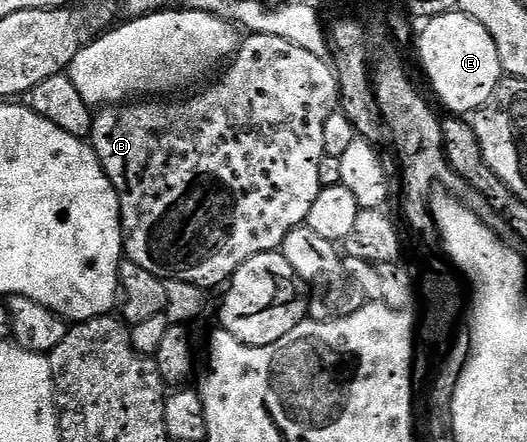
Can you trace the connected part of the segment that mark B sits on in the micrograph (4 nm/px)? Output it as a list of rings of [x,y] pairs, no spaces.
[[[249,33],[244,40],[240,42],[239,48],[233,54],[231,60],[224,66],[225,74],[218,79],[214,85],[206,84],[202,93],[197,93],[194,97],[189,97],[186,101],[177,101],[181,99],[141,99],[136,103],[122,103],[120,105],[111,105],[102,108],[100,112],[94,116],[93,131],[91,134],[91,144],[93,146],[93,154],[99,159],[99,163],[103,167],[105,177],[111,179],[111,183],[115,187],[115,191],[119,195],[119,207],[121,208],[121,235],[123,238],[123,253],[126,258],[135,263],[139,263],[139,267],[143,267],[143,271],[151,271],[151,275],[160,277],[165,281],[182,281],[183,283],[195,283],[199,287],[203,287],[206,291],[213,291],[216,285],[224,286],[232,277],[239,267],[243,267],[243,263],[247,263],[247,259],[251,259],[260,253],[271,253],[282,248],[284,240],[287,239],[288,233],[293,229],[304,226],[309,219],[311,211],[311,203],[315,203],[315,199],[319,195],[319,191],[323,187],[319,179],[319,163],[323,163],[325,158],[325,148],[323,147],[323,123],[327,123],[327,119],[331,119],[331,115],[338,108],[339,94],[337,92],[337,74],[330,62],[324,57],[313,55],[310,51],[305,51],[301,47],[297,47],[295,43],[289,43],[286,39],[281,39],[276,35],[267,35],[259,33]]]

